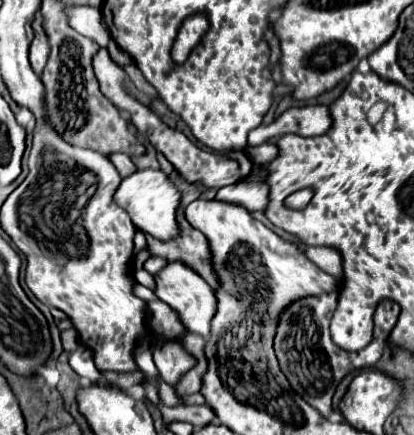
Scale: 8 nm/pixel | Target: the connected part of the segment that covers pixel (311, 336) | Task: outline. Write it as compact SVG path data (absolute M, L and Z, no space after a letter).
M337 291L331 293L323 293L317 297L303 297L297 299L293 303L289 303L283 313L279 315L279 323L275 329L275 337L273 337L273 351L277 355L279 367L285 373L287 381L291 383L293 391L299 393L311 407L315 407L323 417L329 417L333 407L331 407L331 399L333 393L337 389L337 385L341 383L341 379L351 373L353 369L361 369L361 367L373 367L379 357L383 355L383 347L397 323L397 319L379 319L375 321L375 331L373 331L373 341L365 347L363 353L359 353L359 357L349 357L347 351L339 349L329 333L329 321L335 313L337 307Z

